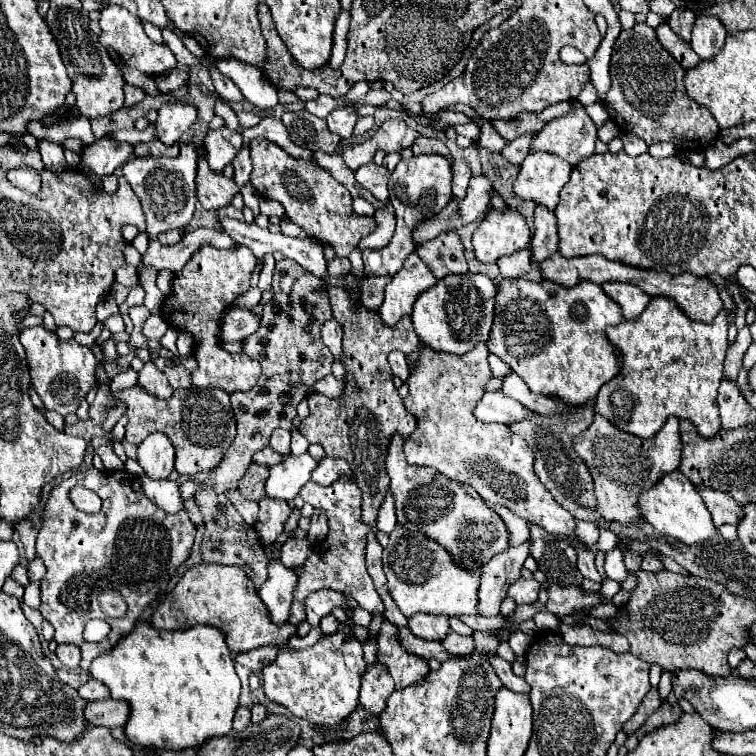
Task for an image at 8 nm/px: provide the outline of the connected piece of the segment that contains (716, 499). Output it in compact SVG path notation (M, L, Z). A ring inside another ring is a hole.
M703 485L697 487L697 493L701 495L708 508L715 527L719 527L723 523L735 525L741 519L741 507L733 501L733 497L729 497L729 493L709 489L709 487L703 487Z

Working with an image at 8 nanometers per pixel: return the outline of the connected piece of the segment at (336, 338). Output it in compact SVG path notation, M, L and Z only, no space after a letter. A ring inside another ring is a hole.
M327 319L321 327L321 339L323 343L331 349L331 353L335 355L335 359L341 357L341 337L343 337L343 329L341 323L337 319Z

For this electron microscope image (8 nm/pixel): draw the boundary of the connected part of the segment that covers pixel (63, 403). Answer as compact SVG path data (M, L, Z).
M43 325L23 329L21 343L25 347L27 363L31 369L31 385L35 393L41 397L41 401L45 403L45 407L49 411L57 411L63 417L75 413L79 403L91 391L91 387L97 385L97 369L101 363L97 361L93 351L77 343L75 339L61 341L55 333L47 331Z

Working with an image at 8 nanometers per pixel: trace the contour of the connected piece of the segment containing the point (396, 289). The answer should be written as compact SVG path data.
M413 251L405 259L403 269L385 287L385 301L379 309L379 315L385 321L385 325L395 325L403 315L411 315L415 299L435 283L437 277L433 275L433 271Z

